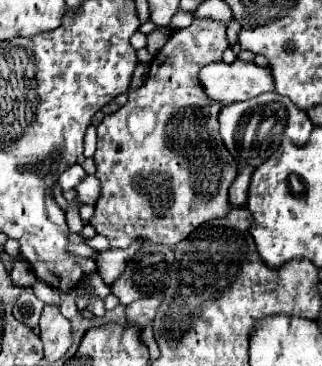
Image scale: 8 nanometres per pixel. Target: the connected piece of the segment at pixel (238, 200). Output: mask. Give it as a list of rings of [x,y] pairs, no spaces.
[[[244,167],[236,181],[232,183],[232,189],[230,189],[230,205],[232,207],[244,207],[246,205],[246,193],[248,193],[248,185],[250,185],[250,177],[252,177],[252,167]]]

